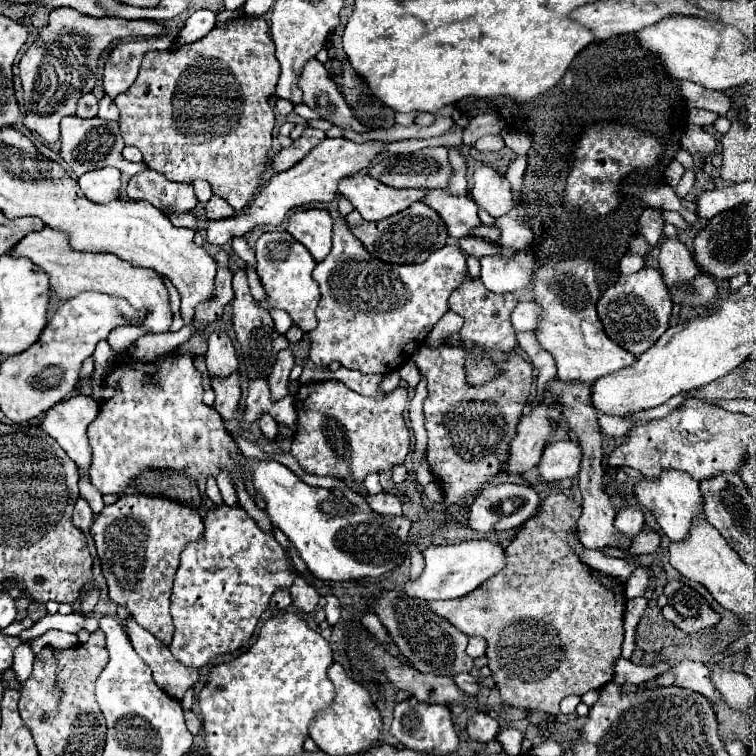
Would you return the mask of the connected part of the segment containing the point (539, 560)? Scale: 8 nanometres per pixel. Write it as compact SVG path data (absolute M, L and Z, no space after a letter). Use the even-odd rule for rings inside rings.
M550 494L542 500L540 512L532 516L506 548L506 568L484 582L472 594L458 600L434 600L430 608L438 616L450 620L466 636L484 636L488 642L486 656L494 684L500 688L502 700L514 708L542 710L558 714L558 704L570 694L586 694L612 682L614 664L620 658L624 642L624 582L610 578L588 564L568 546L568 534L578 534L578 518L582 504L566 494Z

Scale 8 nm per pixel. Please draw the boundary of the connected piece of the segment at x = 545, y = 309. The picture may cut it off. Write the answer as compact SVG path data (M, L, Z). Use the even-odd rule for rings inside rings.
M534 254L532 294L534 302L540 306L540 322L534 334L540 346L554 356L560 380L590 386L600 376L622 370L634 362L634 354L626 352L604 334L602 322L596 314L600 290L596 284L596 270L590 260L580 256L560 258L558 254L540 258Z

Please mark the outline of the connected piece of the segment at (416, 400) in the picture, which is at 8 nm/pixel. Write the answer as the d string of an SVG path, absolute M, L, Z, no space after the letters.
M422 378L420 384L416 386L416 394L410 402L410 426L416 436L416 448L414 448L414 466L420 466L420 458L426 452L426 430L424 430L424 414L422 414L422 404L426 400L426 380Z

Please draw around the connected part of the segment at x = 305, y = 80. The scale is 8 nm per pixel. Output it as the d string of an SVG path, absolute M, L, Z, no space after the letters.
M308 60L298 76L298 88L304 92L304 104L322 114L328 122L340 128L352 128L356 132L370 132L358 120L342 94L338 92L336 84L330 80L326 68L318 60Z

